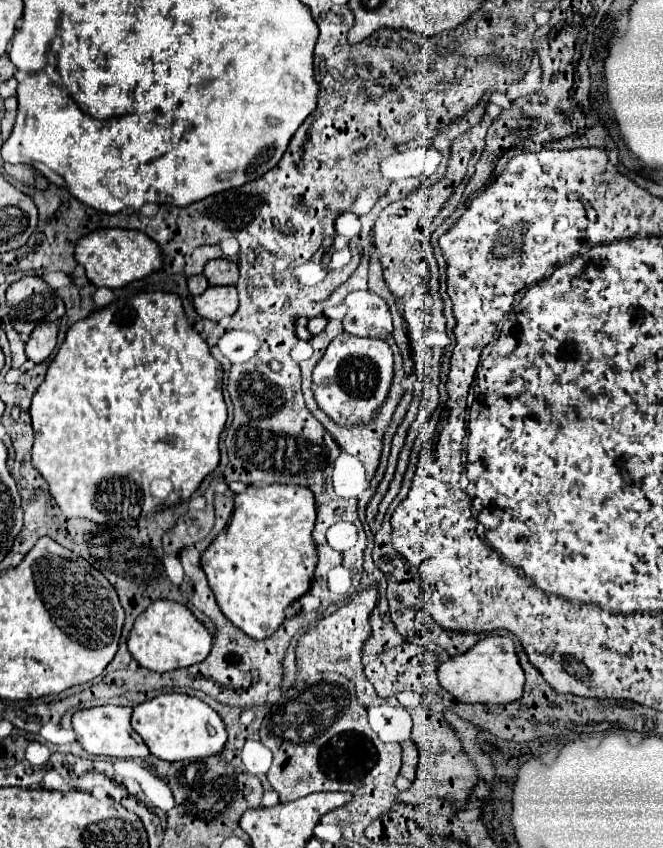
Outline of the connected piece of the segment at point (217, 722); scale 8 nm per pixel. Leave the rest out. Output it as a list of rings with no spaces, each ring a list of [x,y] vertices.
[[[184,693],[156,695],[154,699],[136,705],[132,711],[132,729],[144,739],[150,753],[164,761],[202,759],[216,755],[226,743],[226,727],[220,715],[198,697]]]

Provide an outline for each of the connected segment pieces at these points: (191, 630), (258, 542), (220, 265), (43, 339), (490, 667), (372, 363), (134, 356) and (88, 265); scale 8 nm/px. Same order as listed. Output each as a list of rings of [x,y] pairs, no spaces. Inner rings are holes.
[[[170,599],[154,601],[136,621],[128,635],[128,651],[138,661],[140,667],[150,671],[172,671],[180,667],[190,667],[208,657],[212,647],[212,635],[208,629],[190,613],[182,603]]]
[[[282,483],[262,487],[248,485],[242,493],[234,495],[232,517],[226,529],[222,529],[216,535],[216,539],[208,545],[208,549],[200,557],[200,563],[202,571],[208,577],[210,589],[214,591],[220,611],[232,625],[236,625],[246,635],[256,639],[270,637],[284,621],[284,609],[310,589],[310,581],[318,561],[312,539],[314,521],[316,521],[314,495],[308,487],[302,485],[282,485]]]
[[[212,259],[204,267],[204,275],[210,285],[236,285],[238,265],[230,259]]]
[[[40,323],[40,327],[32,331],[26,343],[26,357],[34,363],[42,363],[44,359],[48,359],[56,347],[56,333],[56,323]]]
[[[488,635],[462,655],[454,655],[438,665],[440,685],[462,703],[512,703],[520,699],[524,671],[516,659],[510,637]]]
[[[340,333],[314,367],[314,397],[324,413],[340,425],[360,425],[374,417],[392,381],[392,351],[384,339]]]
[[[150,291],[150,293],[138,293],[128,301],[112,301],[108,307],[98,309],[90,313],[90,317],[76,321],[66,331],[66,339],[62,347],[58,349],[56,357],[52,359],[44,383],[38,387],[36,395],[32,397],[32,427],[34,427],[34,449],[32,449],[32,463],[42,473],[42,477],[50,485],[50,493],[54,501],[60,505],[66,517],[86,517],[98,523],[108,525],[136,525],[140,517],[148,517],[152,511],[158,509],[158,505],[176,505],[178,501],[188,499],[202,479],[212,473],[220,463],[220,451],[218,451],[218,437],[226,423],[226,403],[222,395],[222,365],[212,357],[208,343],[200,337],[200,333],[188,323],[182,301],[176,293],[166,291]],[[154,479],[170,479],[174,489],[168,495],[166,501],[158,503],[150,495],[150,483]]]
[[[96,229],[88,235],[82,235],[82,239],[76,245],[74,257],[76,263],[84,267],[86,277],[96,287],[110,287],[110,289],[124,287],[162,267],[162,253],[158,243],[144,233],[130,229]]]

